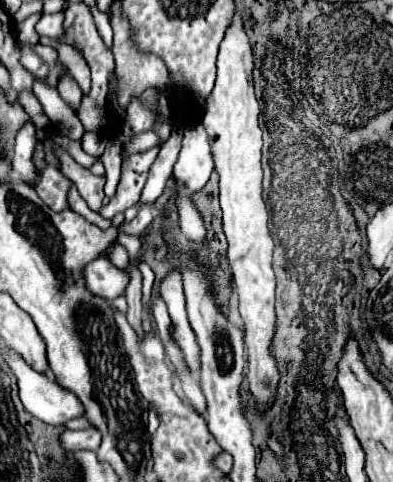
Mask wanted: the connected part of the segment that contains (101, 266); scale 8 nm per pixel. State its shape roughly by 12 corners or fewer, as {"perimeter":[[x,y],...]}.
{"perimeter":[[97,258],[81,276],[89,292],[107,300],[121,296],[129,272]]}

